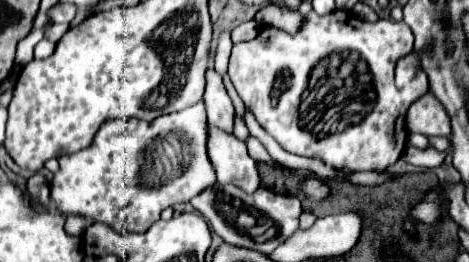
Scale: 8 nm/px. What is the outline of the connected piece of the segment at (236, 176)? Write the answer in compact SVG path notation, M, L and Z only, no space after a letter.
M208 126L206 150L214 164L216 178L222 180L222 184L234 184L244 192L254 192L254 188L260 186L256 162L248 156L246 144L234 134Z

